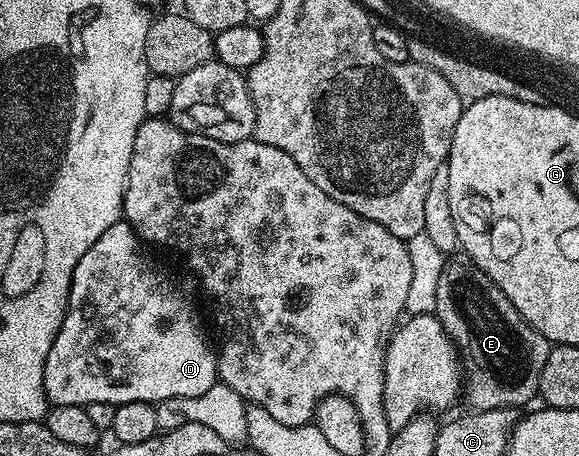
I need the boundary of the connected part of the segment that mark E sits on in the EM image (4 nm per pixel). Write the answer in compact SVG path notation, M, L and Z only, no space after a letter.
M463 260L444 263L443 273L437 282L437 306L433 313L459 353L462 399L467 399L466 407L476 412L524 406L531 399L536 399L539 372L545 370L545 358L549 358L553 345L515 309L513 302L505 298L503 291L483 271L476 268L474 263Z

